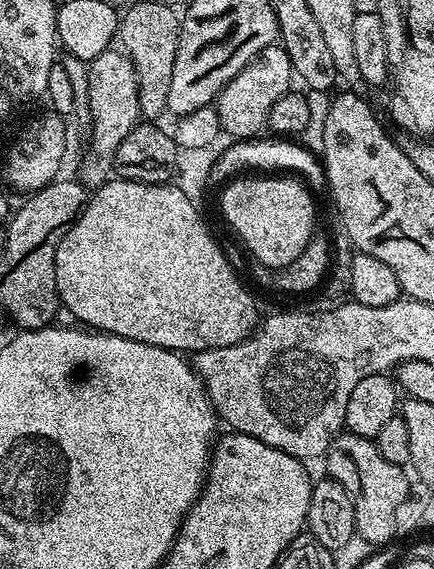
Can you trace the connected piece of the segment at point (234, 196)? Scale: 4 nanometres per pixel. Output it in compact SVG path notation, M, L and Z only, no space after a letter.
M237 177L226 182L221 191L221 215L241 238L241 243L268 269L286 267L303 253L303 245L311 241L314 196L297 177Z

